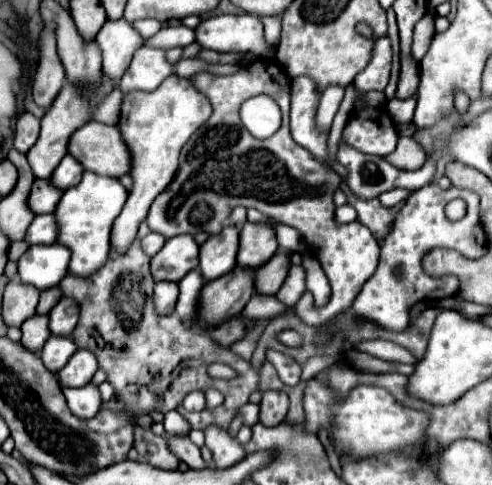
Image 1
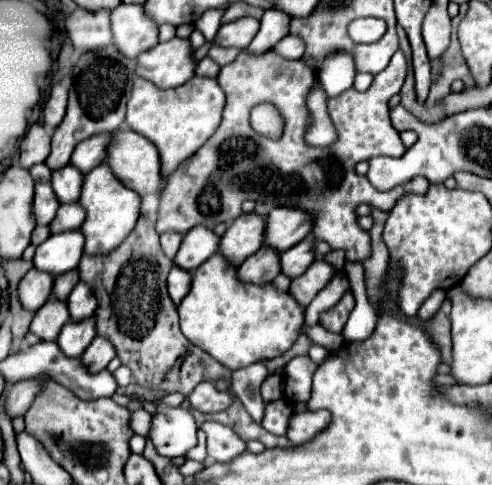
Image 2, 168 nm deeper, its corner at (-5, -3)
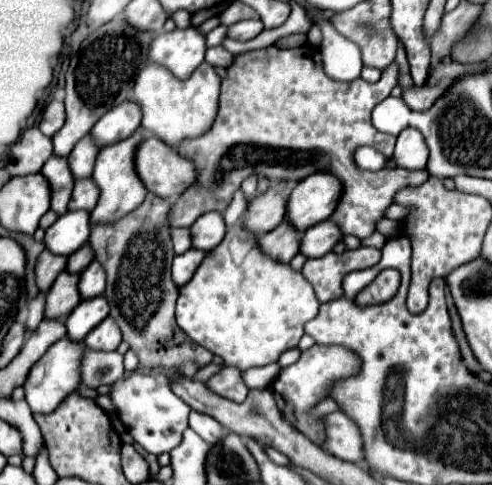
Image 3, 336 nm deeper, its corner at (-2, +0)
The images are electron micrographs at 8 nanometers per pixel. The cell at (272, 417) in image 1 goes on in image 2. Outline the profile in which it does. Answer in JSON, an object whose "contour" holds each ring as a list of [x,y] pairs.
{"contour":[[[316,410],[316,412],[294,412],[288,420],[288,440],[292,444],[302,444],[312,440],[326,424],[330,422],[330,412]]]}

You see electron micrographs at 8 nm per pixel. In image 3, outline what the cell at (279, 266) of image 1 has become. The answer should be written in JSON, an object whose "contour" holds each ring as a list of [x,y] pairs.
{"contour":[[[331,219],[317,223],[315,227],[309,227],[303,231],[303,245],[301,253],[307,257],[323,257],[333,251],[333,247],[343,239],[343,233],[339,225]]]}

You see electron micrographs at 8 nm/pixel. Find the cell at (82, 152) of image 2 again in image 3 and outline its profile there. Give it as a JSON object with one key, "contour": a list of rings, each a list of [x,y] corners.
{"contour":[[[125,99],[123,103],[115,105],[115,109],[111,107],[93,127],[93,137],[99,141],[101,147],[127,139],[139,125],[141,125],[141,107],[131,101]]]}

